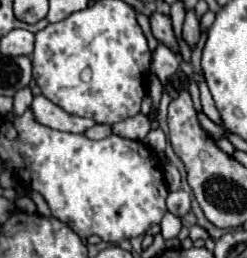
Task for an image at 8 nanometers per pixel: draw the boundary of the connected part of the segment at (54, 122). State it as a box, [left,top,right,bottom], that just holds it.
[29,94,93,133]

